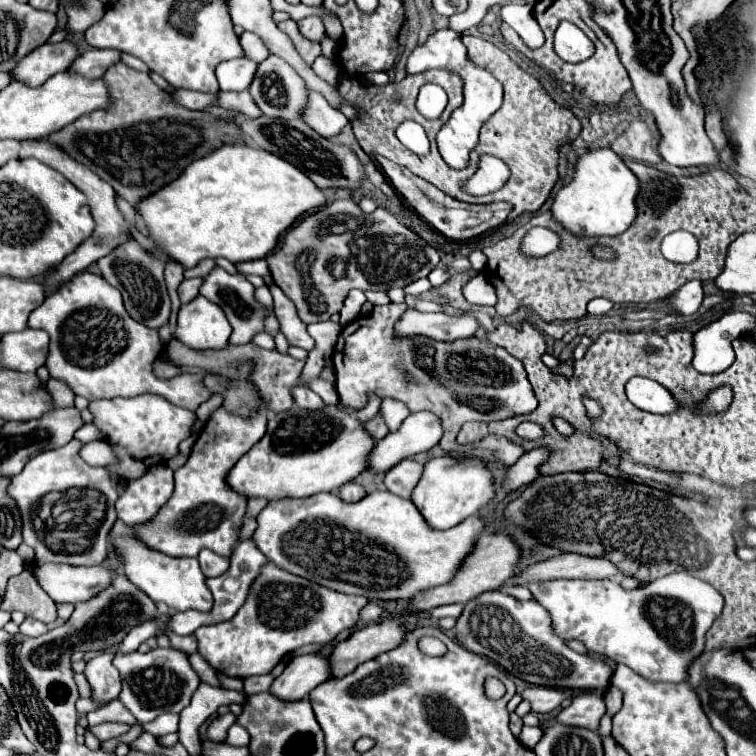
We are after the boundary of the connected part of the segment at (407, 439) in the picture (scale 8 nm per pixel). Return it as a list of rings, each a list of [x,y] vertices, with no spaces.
[[[428,411],[412,413],[404,419],[398,431],[388,433],[368,453],[366,469],[370,473],[386,473],[396,463],[432,449],[442,437],[440,419]]]

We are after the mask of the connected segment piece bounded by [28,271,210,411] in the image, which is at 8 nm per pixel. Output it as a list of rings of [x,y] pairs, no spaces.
[[[86,271],[74,275],[30,313],[28,327],[42,329],[50,335],[46,359],[50,377],[64,381],[76,395],[90,401],[156,393],[178,407],[196,411],[210,397],[210,391],[200,385],[198,375],[178,375],[174,379],[154,377],[152,363],[162,353],[158,331],[134,321],[124,309],[120,291],[100,275]]]

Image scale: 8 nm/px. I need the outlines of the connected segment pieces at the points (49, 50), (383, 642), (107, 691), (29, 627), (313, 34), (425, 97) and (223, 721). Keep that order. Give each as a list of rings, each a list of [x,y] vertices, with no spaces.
[[[54,43],[54,45],[42,45],[40,49],[34,49],[28,53],[28,57],[20,59],[20,65],[16,65],[12,73],[12,81],[20,81],[28,87],[38,87],[52,75],[66,71],[70,63],[76,59],[78,49],[68,43]]]
[[[382,619],[352,633],[348,639],[336,643],[330,659],[330,677],[340,679],[352,673],[360,663],[394,649],[404,641],[404,627],[398,621]]]
[[[104,651],[96,657],[92,657],[86,663],[84,675],[88,683],[92,685],[92,697],[96,701],[114,701],[120,693],[120,675],[118,669],[112,665],[114,651]]]
[[[26,617],[24,623],[20,625],[20,633],[24,633],[26,637],[40,637],[40,635],[44,635],[46,631],[48,631],[48,627],[46,627],[44,623],[32,619],[32,617]]]
[[[306,17],[298,21],[298,29],[304,37],[312,39],[312,41],[320,41],[324,35],[324,23],[320,17]]]
[[[426,83],[420,89],[420,95],[418,95],[418,111],[426,119],[438,119],[442,115],[442,111],[444,111],[446,103],[448,103],[446,91],[440,85]]]
[[[226,713],[216,717],[208,727],[206,739],[214,742],[223,742],[226,739],[226,731],[236,723],[236,715]]]

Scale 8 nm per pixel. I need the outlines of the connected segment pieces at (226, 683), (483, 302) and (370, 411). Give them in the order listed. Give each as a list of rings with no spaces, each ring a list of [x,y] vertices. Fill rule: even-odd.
[[[218,673],[218,677],[220,679],[220,682],[222,683],[222,687],[225,689],[230,689],[230,690],[238,690],[242,692],[247,698],[247,695],[243,691],[243,680],[239,678],[232,678],[224,675],[223,673]]]
[[[478,273],[474,279],[470,279],[464,285],[464,297],[470,303],[480,306],[495,306],[497,303],[495,289],[492,289],[492,285],[482,273]]]
[[[369,395],[369,401],[365,408],[357,411],[357,418],[361,423],[366,423],[374,418],[380,410],[382,399],[375,395]]]

